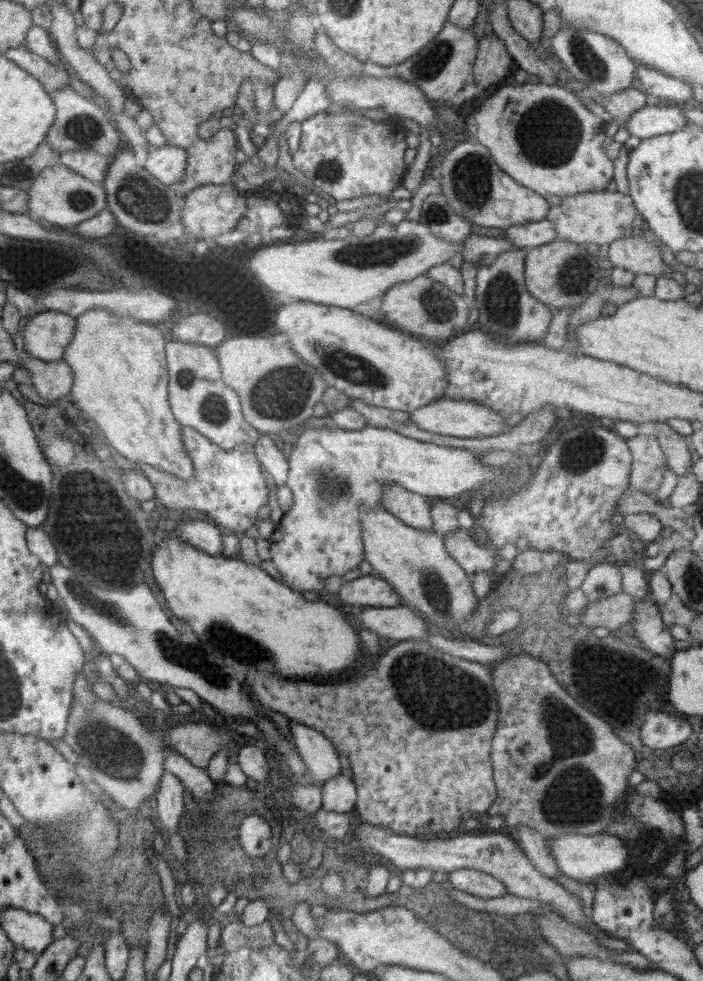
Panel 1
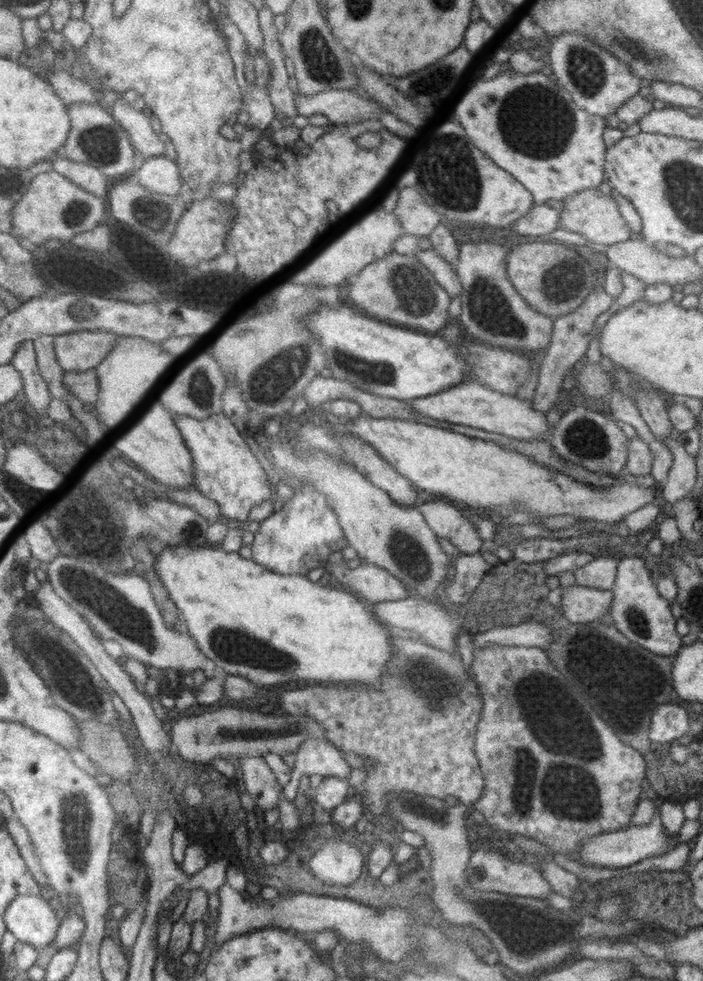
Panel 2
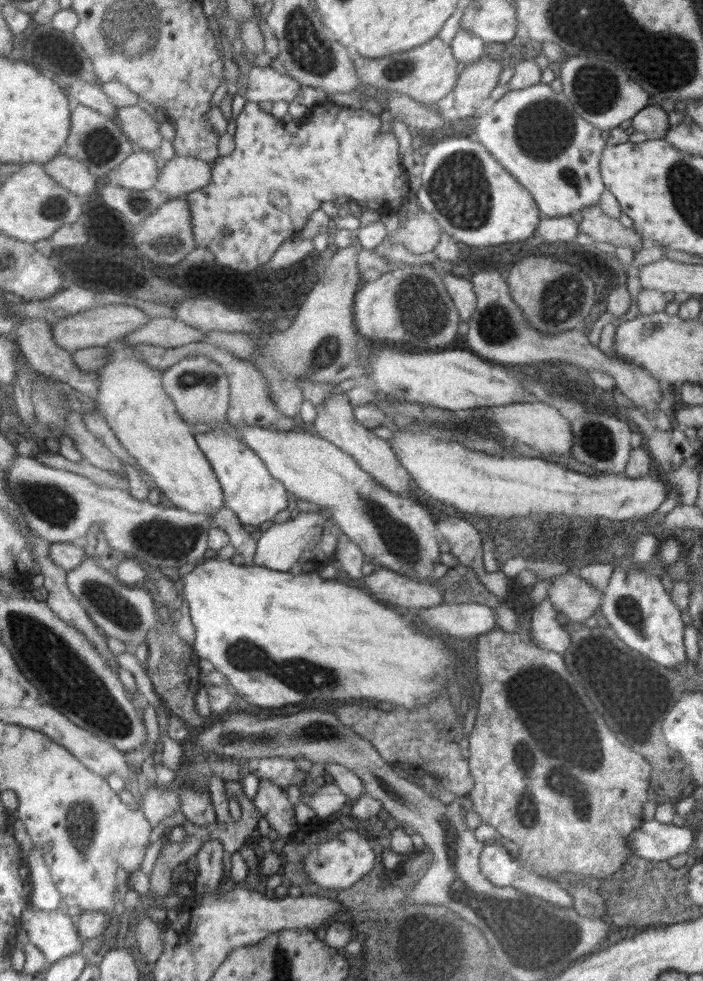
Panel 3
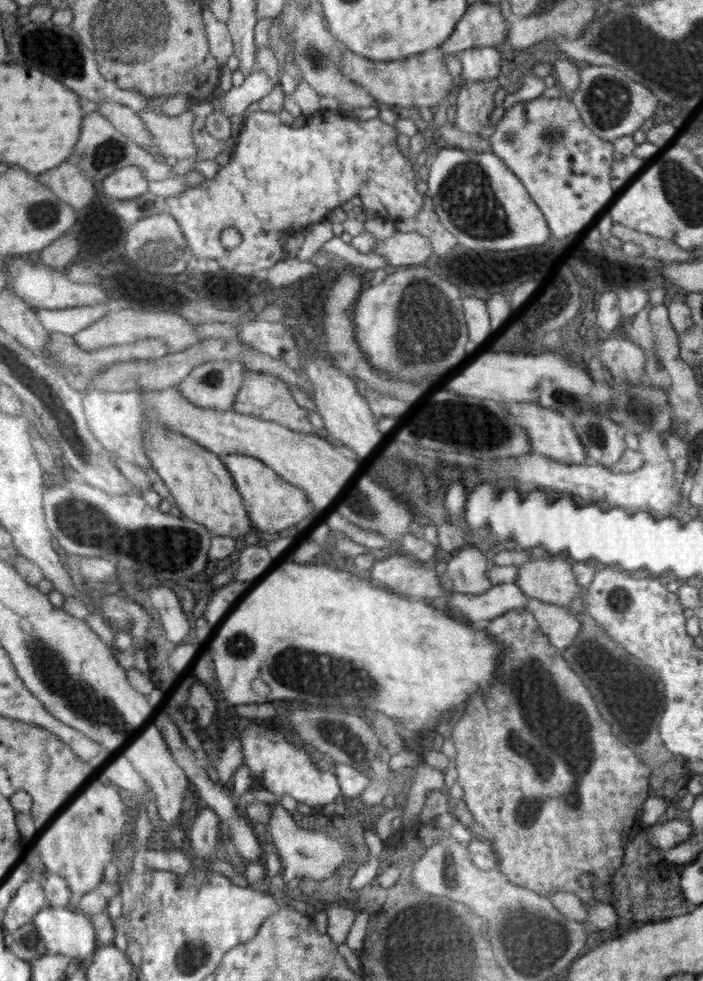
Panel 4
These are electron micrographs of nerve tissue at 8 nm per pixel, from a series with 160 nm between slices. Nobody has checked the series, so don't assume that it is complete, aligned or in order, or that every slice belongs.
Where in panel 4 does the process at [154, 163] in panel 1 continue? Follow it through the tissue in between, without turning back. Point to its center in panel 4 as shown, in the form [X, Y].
[129, 183]

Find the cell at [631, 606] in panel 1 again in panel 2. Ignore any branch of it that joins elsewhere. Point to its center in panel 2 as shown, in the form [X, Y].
[580, 604]

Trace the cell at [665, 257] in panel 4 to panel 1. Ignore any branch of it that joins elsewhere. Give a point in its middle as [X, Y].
[596, 217]

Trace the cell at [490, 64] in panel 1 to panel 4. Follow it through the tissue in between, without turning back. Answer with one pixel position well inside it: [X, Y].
[475, 104]

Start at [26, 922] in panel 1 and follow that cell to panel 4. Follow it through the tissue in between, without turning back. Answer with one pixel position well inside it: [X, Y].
[67, 933]

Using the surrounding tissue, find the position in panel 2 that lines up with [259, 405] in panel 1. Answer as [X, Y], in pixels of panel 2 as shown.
[247, 393]

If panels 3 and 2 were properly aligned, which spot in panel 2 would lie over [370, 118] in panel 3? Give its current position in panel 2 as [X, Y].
[388, 135]

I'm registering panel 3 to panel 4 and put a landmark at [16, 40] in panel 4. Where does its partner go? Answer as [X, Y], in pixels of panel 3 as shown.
[14, 38]

